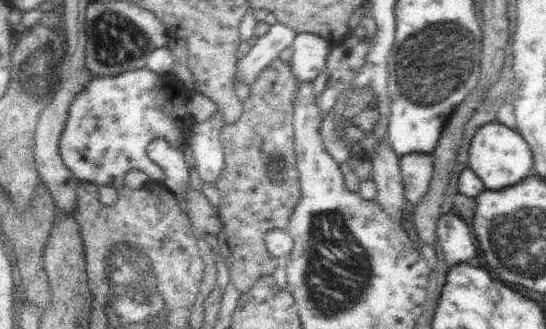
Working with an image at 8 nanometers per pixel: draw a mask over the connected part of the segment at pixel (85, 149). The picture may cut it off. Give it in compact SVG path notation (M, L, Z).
M146 66L139 70L123 72L119 76L94 76L83 90L76 94L75 100L68 108L68 119L59 141L59 154L64 165L77 179L95 183L98 187L111 186L117 190L123 188L125 175L131 168L142 170L152 180L163 181L163 169L148 157L146 148L153 138L165 138L176 149L189 151L188 138L196 124L187 110L186 102L189 97L189 90L179 83L174 74L157 74Z

